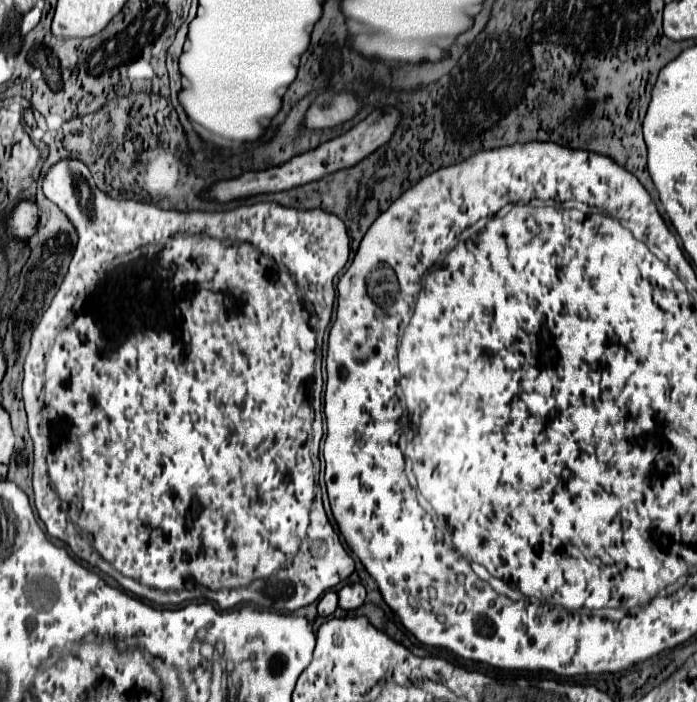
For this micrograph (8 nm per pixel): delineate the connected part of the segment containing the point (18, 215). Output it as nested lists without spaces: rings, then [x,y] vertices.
[[[23,201],[11,213],[11,217],[7,221],[7,227],[17,239],[29,239],[37,233],[37,221],[39,221],[37,205],[29,203],[29,201]]]

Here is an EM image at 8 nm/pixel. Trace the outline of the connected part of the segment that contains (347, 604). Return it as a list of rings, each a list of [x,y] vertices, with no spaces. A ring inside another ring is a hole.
[[[355,583],[355,585],[345,585],[339,593],[339,607],[349,611],[349,609],[357,609],[363,605],[365,601],[365,587]]]

